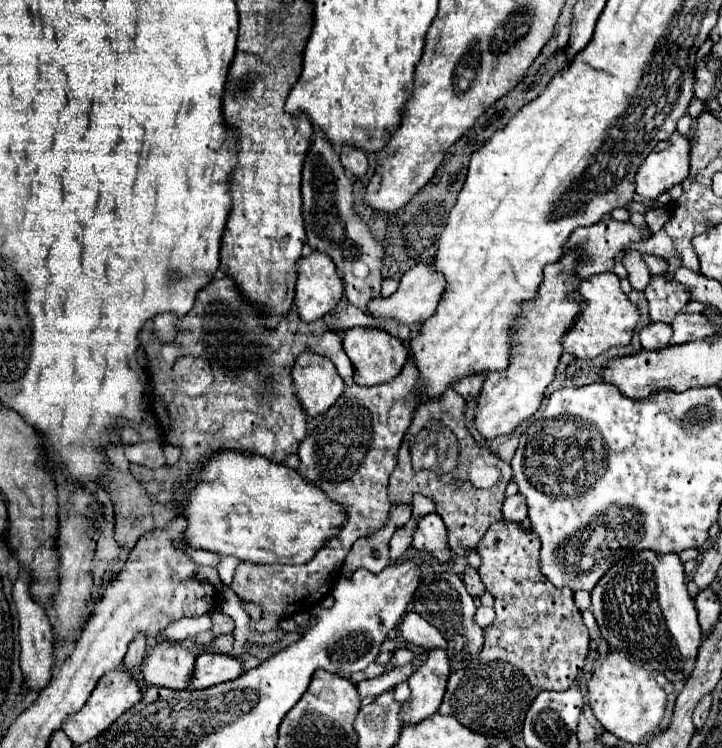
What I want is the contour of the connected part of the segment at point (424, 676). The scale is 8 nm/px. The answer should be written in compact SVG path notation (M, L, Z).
M441 649L429 651L427 661L407 681L411 689L411 699L401 705L403 727L421 723L429 715L437 713L447 685L447 677L449 677L447 653Z

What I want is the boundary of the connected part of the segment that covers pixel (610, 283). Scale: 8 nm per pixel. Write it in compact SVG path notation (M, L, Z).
M599 273L589 279L585 279L579 287L579 293L587 299L585 311L577 317L573 329L565 333L563 349L577 359L595 359L599 353L611 349L611 347L623 347L629 345L635 325L641 317L637 305L629 301L629 297L621 291L619 277L615 273Z

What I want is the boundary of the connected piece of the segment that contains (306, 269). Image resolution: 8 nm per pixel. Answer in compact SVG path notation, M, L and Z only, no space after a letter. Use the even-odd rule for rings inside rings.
M311 253L299 261L295 305L305 323L323 319L343 299L343 281L325 253Z

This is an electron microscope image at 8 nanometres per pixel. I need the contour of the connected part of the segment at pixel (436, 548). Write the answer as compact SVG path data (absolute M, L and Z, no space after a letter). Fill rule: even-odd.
M437 513L419 519L419 527L413 533L413 547L431 553L441 565L453 565L453 553L447 545L447 529Z

